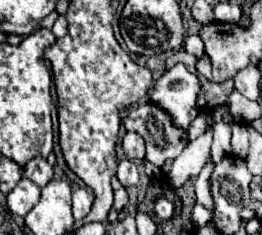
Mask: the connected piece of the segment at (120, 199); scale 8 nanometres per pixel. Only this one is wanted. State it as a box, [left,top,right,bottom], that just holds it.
[111,179,129,211]

